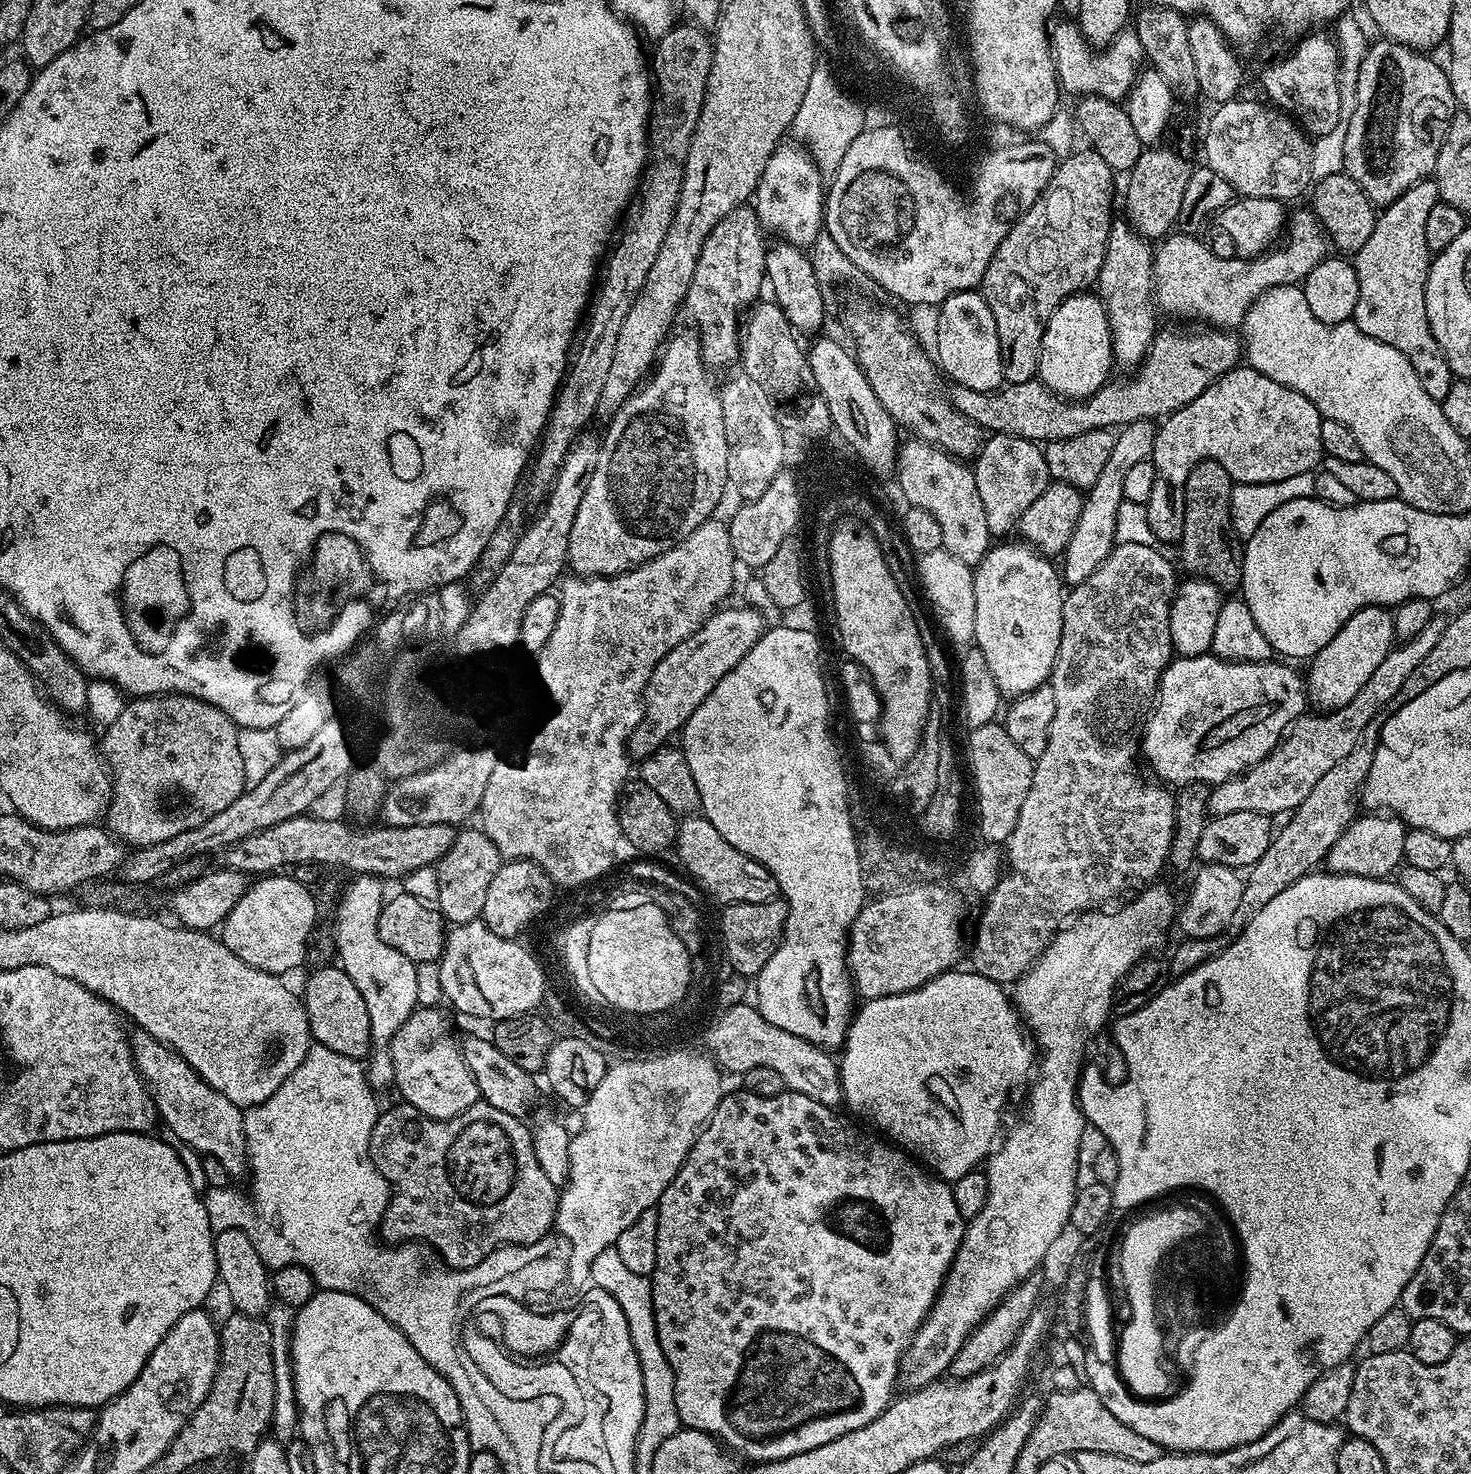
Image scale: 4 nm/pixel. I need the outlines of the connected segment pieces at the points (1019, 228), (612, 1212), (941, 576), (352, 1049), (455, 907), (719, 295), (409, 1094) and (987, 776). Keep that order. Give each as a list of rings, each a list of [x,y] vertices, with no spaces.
[[[1087,146],[1081,148],[1081,152],[1079,152],[1079,150],[1073,150],[1057,163],[1054,174],[1046,186],[1044,195],[1039,196],[1034,202],[1034,206],[1027,208],[1027,210],[1018,217],[1016,223],[1013,224],[1012,228],[1006,234],[1006,238],[1002,238],[1002,242],[998,246],[994,258],[990,258],[990,266],[984,275],[982,295],[994,314],[994,326],[998,330],[998,342],[1000,343],[1000,353],[1002,354],[1004,378],[1008,384],[1026,382],[1037,375],[1040,366],[1040,343],[1042,342],[1042,334],[1046,330],[1046,322],[1052,317],[1054,310],[1058,310],[1058,306],[1066,298],[1091,289],[1093,285],[1095,285],[1098,274],[1102,270],[1102,258],[1106,254],[1106,242],[1110,238],[1110,226],[1114,219],[1114,213],[1112,213],[1112,179],[1114,179],[1114,173],[1110,166],[1106,166],[1106,161],[1102,159],[1102,154],[1093,152],[1092,149]]]
[[[676,1050],[661,1051],[653,1055],[656,1056],[653,1060],[624,1060],[613,1068],[611,1065],[602,1082],[598,1082],[598,1090],[590,1094],[582,1109],[584,1125],[570,1142],[570,1174],[560,1192],[554,1225],[555,1231],[560,1231],[572,1247],[570,1276],[573,1281],[592,1267],[594,1258],[598,1258],[602,1250],[616,1245],[622,1230],[627,1230],[633,1222],[638,1222],[643,1212],[659,1204],[666,1186],[670,1186],[682,1162],[686,1162],[686,1154],[690,1154],[700,1129],[725,1095],[726,1087],[720,1081],[722,1069],[711,1055],[672,1051]]]
[[[944,548],[930,550],[930,554],[922,554],[915,562],[917,564],[916,568],[914,564],[914,572],[918,577],[922,596],[924,592],[925,598],[928,599],[929,606],[927,605],[927,607],[930,609],[939,631],[947,639],[949,636],[956,644],[971,645],[976,639],[974,634],[973,565],[962,562],[962,558],[954,558],[954,554],[950,554]]]
[[[333,966],[310,973],[304,984],[302,999],[315,1043],[330,1046],[330,1050],[359,1061],[373,1051],[370,1013],[366,1011],[362,994],[358,994],[358,986],[350,982],[350,974],[346,974],[343,968]]]
[[[479,827],[467,828],[457,831],[456,840],[450,850],[446,850],[444,857],[434,865],[434,896],[436,892],[437,900],[435,903],[440,915],[452,926],[481,919],[482,906],[486,906],[486,894],[490,891],[490,881],[494,874],[498,874],[502,863],[498,846],[490,842],[488,835]]]
[[[741,206],[730,210],[730,214],[710,230],[702,254],[698,254],[694,278],[683,307],[686,312],[688,308],[696,323],[694,328],[700,337],[700,357],[709,369],[728,368],[739,361],[742,313],[761,299],[760,291],[766,288],[765,251],[766,236],[756,217],[755,207]]]
[[[417,1007],[416,1011],[412,1013],[412,1017],[402,1026],[402,1030],[398,1030],[398,1034],[394,1034],[390,1049],[396,1075],[394,1088],[395,1091],[398,1090],[404,1095],[401,1096],[403,1103],[422,1110],[422,1114],[435,1120],[454,1120],[470,1106],[477,1104],[481,1099],[481,1094],[466,1066],[464,1055],[460,1053],[457,1037],[452,1037],[452,1024],[448,1021],[447,1014],[440,1011],[439,1007]]]
[[[993,722],[971,729],[968,736],[970,784],[976,787],[976,812],[980,815],[980,836],[992,844],[1003,845],[1018,826],[1018,810],[1030,790],[1033,757],[1022,754],[1005,730],[1003,723]]]

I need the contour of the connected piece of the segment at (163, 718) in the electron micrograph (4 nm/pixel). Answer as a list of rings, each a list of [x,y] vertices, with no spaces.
[[[166,692],[159,696],[137,696],[129,699],[118,718],[103,729],[102,756],[112,778],[112,800],[108,803],[106,827],[128,846],[145,848],[162,842],[193,824],[214,818],[234,798],[246,791],[243,755],[238,750],[240,728],[218,706],[184,696],[181,692]]]

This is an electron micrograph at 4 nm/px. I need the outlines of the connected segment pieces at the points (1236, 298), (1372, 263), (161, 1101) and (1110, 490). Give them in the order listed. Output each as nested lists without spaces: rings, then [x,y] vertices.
[[[1304,206],[1293,216],[1291,213],[1286,220],[1286,232],[1287,228],[1288,241],[1281,248],[1273,247],[1261,256],[1232,260],[1211,252],[1199,240],[1199,235],[1176,230],[1164,236],[1155,249],[1152,261],[1154,300],[1159,311],[1169,312],[1172,316],[1185,316],[1188,319],[1185,321],[1203,322],[1213,328],[1235,329],[1243,323],[1248,307],[1267,288],[1300,284],[1310,270],[1314,270],[1314,266],[1329,255],[1330,241],[1311,207]]]
[[[1435,179],[1420,180],[1406,194],[1402,194],[1393,204],[1387,205],[1377,215],[1376,225],[1366,246],[1354,253],[1354,263],[1358,274],[1358,306],[1354,306],[1352,320],[1370,338],[1402,350],[1418,374],[1418,382],[1426,389],[1430,398],[1443,402],[1450,394],[1454,379],[1446,354],[1438,346],[1438,338],[1430,330],[1426,318],[1426,278],[1430,253],[1426,246],[1426,217],[1436,204],[1441,203]]]
[[[149,1032],[131,1033],[132,1057],[147,1084],[162,1124],[184,1144],[189,1144],[201,1157],[213,1156],[226,1166],[229,1177],[236,1178],[249,1171],[248,1143],[244,1129],[244,1113],[230,1098],[210,1086],[169,1044],[162,1043]]]
[[[1138,420],[1123,425],[1116,432],[1114,450],[1110,450],[1110,458],[1106,461],[1098,482],[1094,482],[1094,486],[1087,489],[1082,514],[1074,526],[1074,534],[1070,538],[1070,542],[1063,550],[1062,580],[1065,585],[1075,586],[1086,582],[1086,578],[1090,578],[1090,574],[1094,574],[1094,570],[1098,570],[1098,566],[1102,566],[1104,559],[1111,554],[1116,544],[1118,506],[1125,499],[1122,494],[1122,486],[1126,474],[1137,462],[1151,457],[1156,430],[1157,425],[1152,420]]]

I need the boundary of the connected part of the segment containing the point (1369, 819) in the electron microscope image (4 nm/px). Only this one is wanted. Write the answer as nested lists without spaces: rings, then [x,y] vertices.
[[[1360,814],[1334,842],[1328,852],[1327,871],[1354,874],[1379,880],[1391,877],[1404,860],[1404,843],[1408,828],[1403,820],[1392,814]]]

